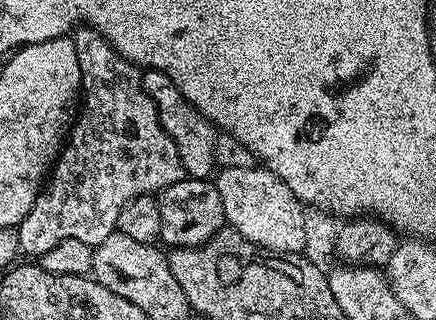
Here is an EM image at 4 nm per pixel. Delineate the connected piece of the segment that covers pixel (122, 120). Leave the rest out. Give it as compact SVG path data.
M79 26L74 29L72 39L76 46L76 59L80 61L80 111L32 210L28 210L25 218L16 225L22 252L30 258L41 258L56 246L56 242L64 242L64 238L80 238L80 242L88 242L92 246L104 242L104 238L116 230L116 218L120 218L120 210L128 206L128 202L138 196L157 194L187 179L180 162L180 150L164 126L160 126L158 111L152 98L148 98L138 65L120 55L95 28Z

